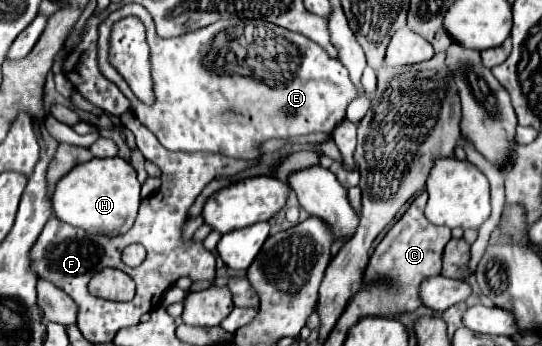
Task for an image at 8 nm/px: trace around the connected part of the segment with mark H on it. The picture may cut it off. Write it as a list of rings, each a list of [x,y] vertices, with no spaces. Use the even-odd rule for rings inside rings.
[[[93,158],[89,162],[77,164],[53,192],[53,212],[59,220],[83,228],[91,234],[117,236],[127,232],[137,216],[141,202],[141,184],[137,172],[123,158]]]

